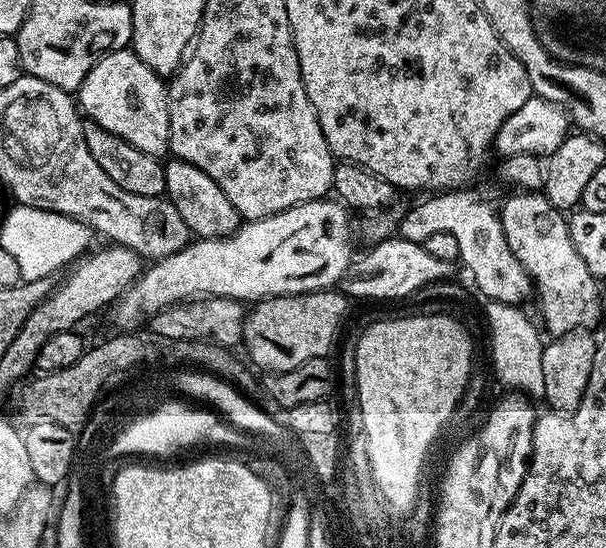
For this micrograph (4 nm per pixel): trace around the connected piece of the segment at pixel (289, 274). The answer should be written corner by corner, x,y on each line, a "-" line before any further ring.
313,199
310,203
301,203
272,217
251,219
243,222
234,235
223,239
198,239
174,253
172,257
151,262
113,304
114,319
122,326
119,328
134,329
142,318
145,320
153,317
157,311
187,299
215,295
239,301
257,301
277,295
303,295
313,291
325,291
341,284
344,273
352,262
350,239
346,236
346,226
350,219
346,216
347,208
341,202
330,202
326,199

